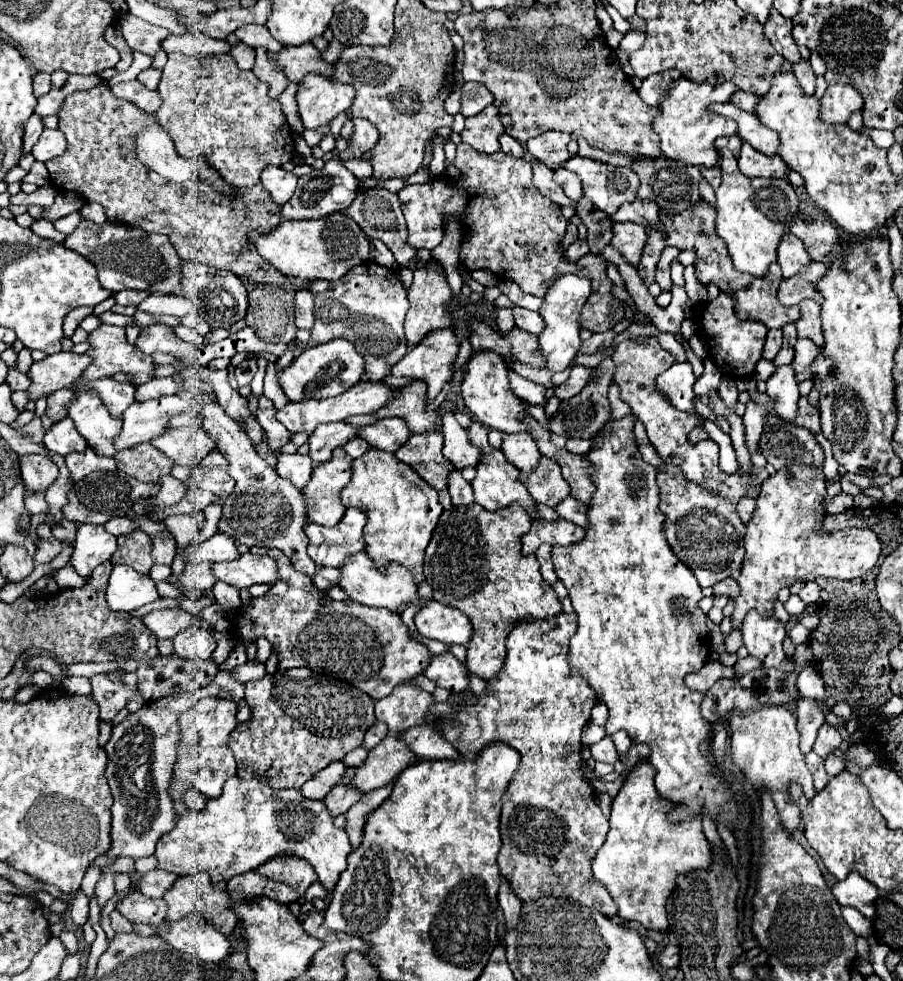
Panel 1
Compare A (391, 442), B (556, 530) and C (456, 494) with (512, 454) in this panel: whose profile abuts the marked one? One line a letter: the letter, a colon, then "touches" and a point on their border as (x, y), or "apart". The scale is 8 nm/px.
A: apart
B: apart
C: apart

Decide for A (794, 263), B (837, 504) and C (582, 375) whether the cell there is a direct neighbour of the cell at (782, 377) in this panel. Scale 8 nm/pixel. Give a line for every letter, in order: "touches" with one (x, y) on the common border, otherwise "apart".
A: apart
B: apart
C: apart

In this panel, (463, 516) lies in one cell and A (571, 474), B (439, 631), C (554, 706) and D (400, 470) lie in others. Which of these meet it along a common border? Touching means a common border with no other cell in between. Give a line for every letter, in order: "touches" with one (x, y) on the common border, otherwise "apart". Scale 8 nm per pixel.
A: apart
B: touches (460, 612)
C: touches (510, 632)
D: touches (428, 543)

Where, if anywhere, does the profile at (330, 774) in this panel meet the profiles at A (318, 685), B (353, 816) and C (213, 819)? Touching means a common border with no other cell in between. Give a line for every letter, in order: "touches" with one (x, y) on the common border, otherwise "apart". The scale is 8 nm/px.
A: touches (320, 770)
B: apart
C: touches (308, 797)

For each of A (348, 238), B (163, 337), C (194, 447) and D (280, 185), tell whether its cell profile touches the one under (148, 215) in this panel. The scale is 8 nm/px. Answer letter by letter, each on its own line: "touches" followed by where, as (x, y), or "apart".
A: touches (263, 256)
B: apart
C: apart
D: touches (270, 193)

